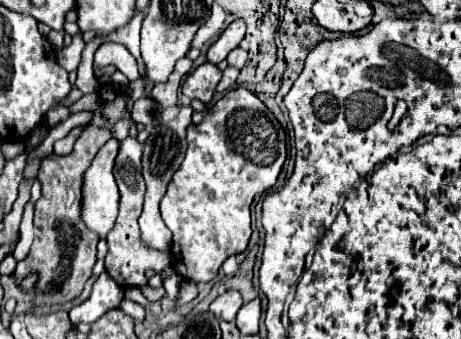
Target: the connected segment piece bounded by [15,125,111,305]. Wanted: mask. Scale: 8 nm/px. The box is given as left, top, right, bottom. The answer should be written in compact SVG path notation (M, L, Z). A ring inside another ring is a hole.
M87 125L75 141L75 149L71 151L71 155L49 155L39 167L37 179L43 185L43 195L35 203L35 241L27 259L23 263L17 263L15 269L15 279L25 279L33 271L39 273L39 281L35 285L37 305L57 305L79 297L87 279L93 273L93 265L97 261L99 235L87 229L81 219L81 189L85 171L89 169L93 157L107 139L111 139L109 129Z

